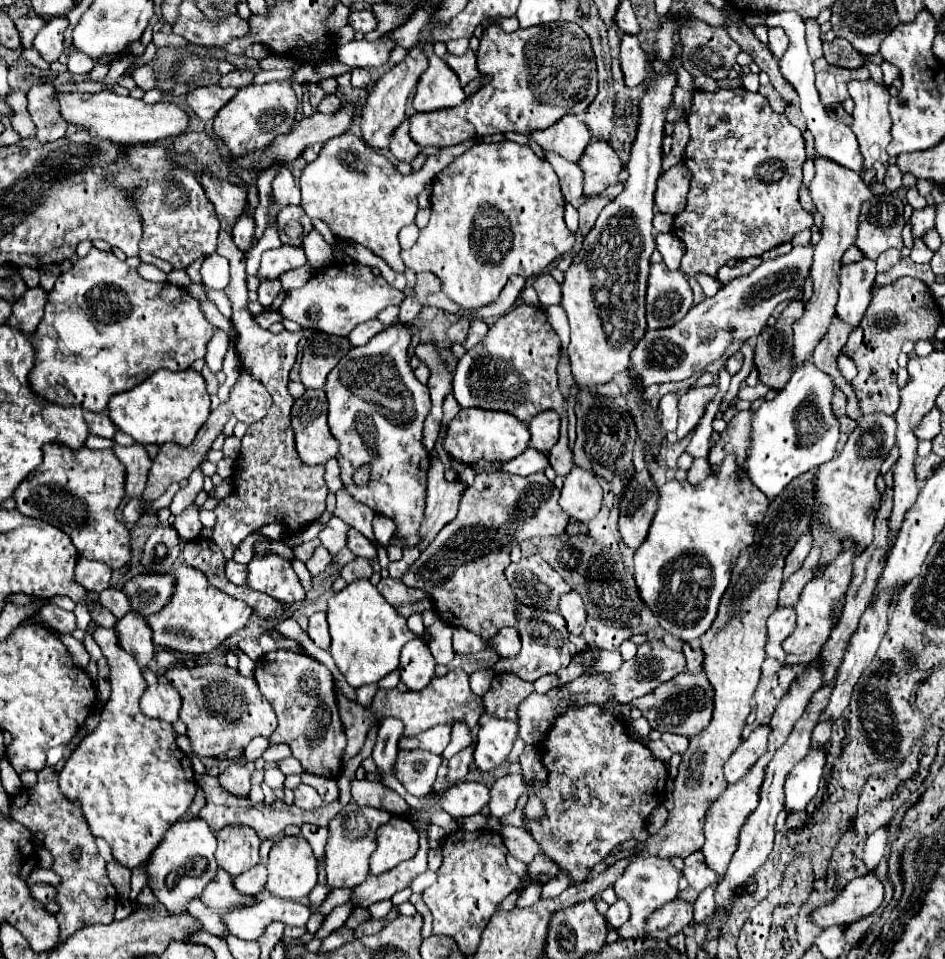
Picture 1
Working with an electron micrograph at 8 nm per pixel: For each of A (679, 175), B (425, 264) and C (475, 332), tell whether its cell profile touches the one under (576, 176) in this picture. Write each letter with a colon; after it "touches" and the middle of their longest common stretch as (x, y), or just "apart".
A: apart
B: touches (558, 179)
C: apart

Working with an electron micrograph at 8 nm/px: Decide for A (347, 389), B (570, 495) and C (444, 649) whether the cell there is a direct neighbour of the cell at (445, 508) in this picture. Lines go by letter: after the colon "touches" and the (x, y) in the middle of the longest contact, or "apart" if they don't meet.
A: touches (424, 504)
B: apart
C: apart

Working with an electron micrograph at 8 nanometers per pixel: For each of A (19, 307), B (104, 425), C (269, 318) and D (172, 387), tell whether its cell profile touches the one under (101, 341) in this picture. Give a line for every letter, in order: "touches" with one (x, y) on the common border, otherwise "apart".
A: touches (42, 316)
B: touches (94, 411)
C: apart
D: touches (144, 380)

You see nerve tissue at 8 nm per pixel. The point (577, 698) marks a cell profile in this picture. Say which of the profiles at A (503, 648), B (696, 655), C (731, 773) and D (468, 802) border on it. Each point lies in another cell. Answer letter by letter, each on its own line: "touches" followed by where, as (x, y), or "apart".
A: apart
B: touches (685, 659)
C: apart
D: apart

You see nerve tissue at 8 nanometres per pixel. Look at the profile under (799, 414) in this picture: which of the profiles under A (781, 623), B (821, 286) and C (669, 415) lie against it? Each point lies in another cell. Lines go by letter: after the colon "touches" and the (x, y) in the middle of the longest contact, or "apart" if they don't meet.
A: apart
B: touches (802, 362)
C: apart

